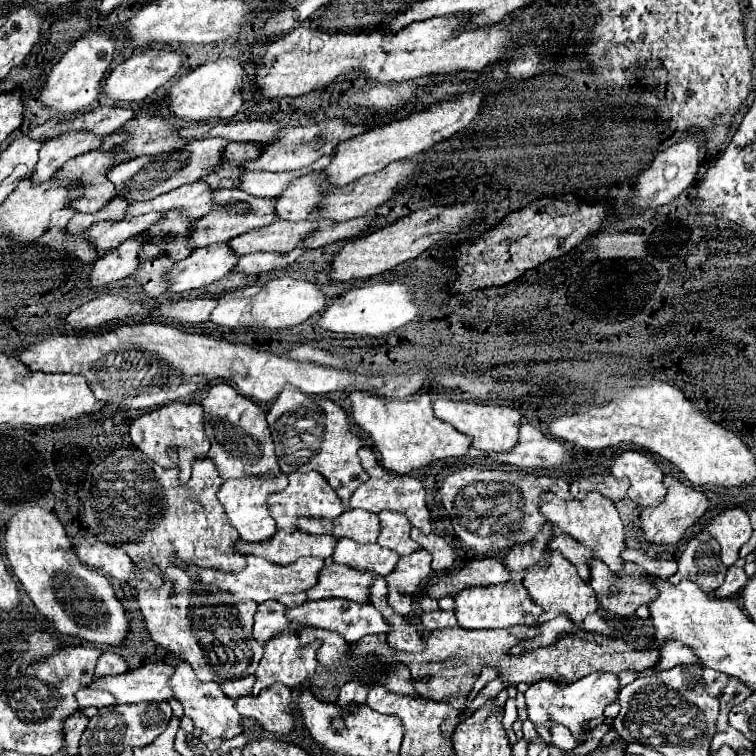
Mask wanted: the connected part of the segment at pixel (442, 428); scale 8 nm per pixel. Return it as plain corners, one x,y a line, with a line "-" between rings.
350,393
350,401
354,423
370,433
376,449
380,451
382,465
392,473
410,475
410,471
446,457
466,457
472,447
472,439
468,435
434,417
432,397
428,393
420,393
420,397
412,397
412,401
392,401
370,393

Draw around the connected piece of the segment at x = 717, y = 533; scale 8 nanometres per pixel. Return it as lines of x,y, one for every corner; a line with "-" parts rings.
732,507
732,509
716,515
706,529
720,543
720,559
726,567
730,567
738,561
740,547
752,535
748,513
742,507

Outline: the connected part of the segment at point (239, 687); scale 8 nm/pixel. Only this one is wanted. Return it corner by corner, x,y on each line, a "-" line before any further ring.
244,677
244,679
236,679
236,681
226,681
226,683
222,683
222,687
228,695
232,695
232,699
238,699
238,697
252,693
254,681
256,681
254,677

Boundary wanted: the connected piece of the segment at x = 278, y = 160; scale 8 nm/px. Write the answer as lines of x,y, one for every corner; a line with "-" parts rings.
342,119
322,121
322,123
308,125
308,127
282,127
276,133
276,139
272,143
268,143
266,147
262,147
258,159
244,163
244,169
248,169
248,171
292,171
292,169
308,167
318,157
332,155
332,151
336,149
338,143
352,139
352,137
364,133
366,129
368,129
366,125
348,125

